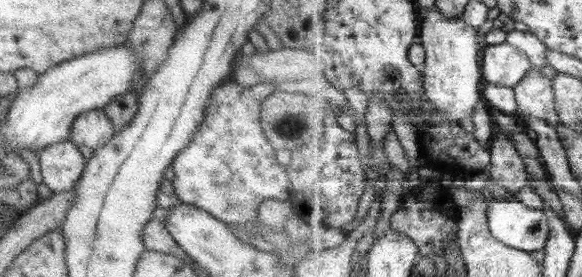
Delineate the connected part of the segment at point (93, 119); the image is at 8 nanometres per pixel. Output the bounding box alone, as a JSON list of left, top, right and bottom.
[69,109,114,150]

